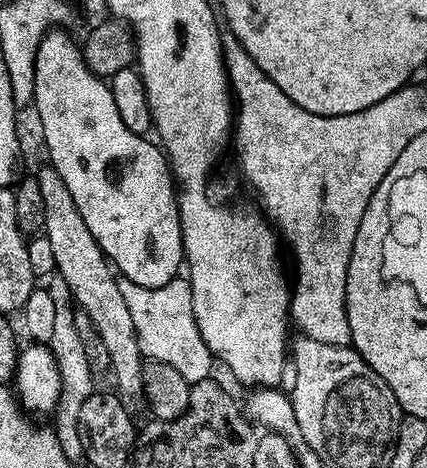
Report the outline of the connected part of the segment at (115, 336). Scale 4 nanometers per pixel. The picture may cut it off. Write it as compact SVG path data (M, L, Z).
M93 242L91 246L54 246L52 253L55 257L56 274L64 278L68 288L71 289L71 296L76 303L77 309L83 310L88 314L92 324L97 341L106 349L106 354L110 357L110 370L114 373L114 382L116 393L122 399L127 410L137 412L144 406L144 380L142 379L142 368L144 359L140 352L140 344L136 340L136 328L132 328L132 316L128 313L128 304L124 304L124 296L118 287L118 278L112 269L102 250Z

